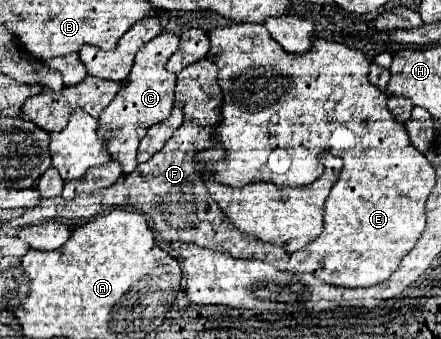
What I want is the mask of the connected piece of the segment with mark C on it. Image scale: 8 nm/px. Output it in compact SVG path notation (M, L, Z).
M160 33L156 39L152 39L148 45L140 47L136 53L132 71L128 75L128 83L118 91L116 99L100 113L98 119L98 133L100 135L110 135L114 133L116 137L108 143L110 155L120 161L122 173L130 175L138 161L136 161L136 149L140 139L148 133L148 129L164 119L170 117L172 107L174 107L174 85L176 85L176 75L166 71L166 61L178 47L178 35L174 33Z

